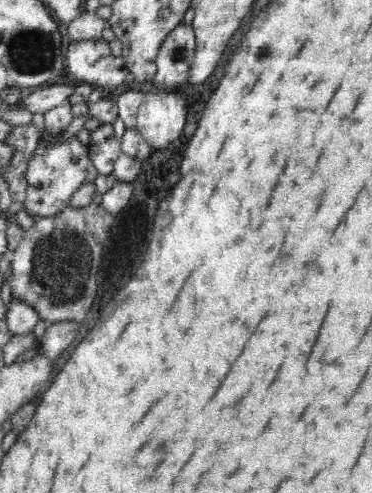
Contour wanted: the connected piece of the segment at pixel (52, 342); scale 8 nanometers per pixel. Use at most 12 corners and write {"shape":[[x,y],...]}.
{"shape":[[75,322],[48,325],[38,350],[54,361],[73,341]]}

